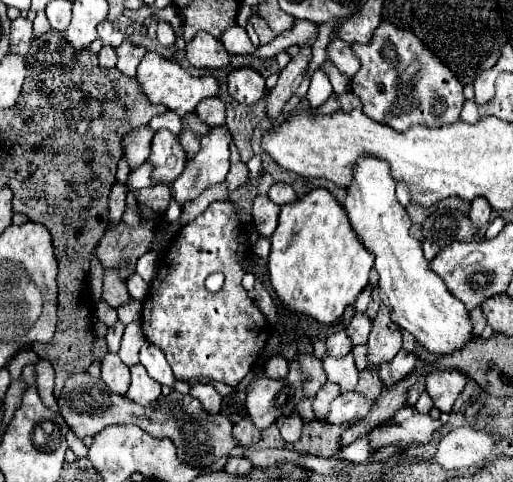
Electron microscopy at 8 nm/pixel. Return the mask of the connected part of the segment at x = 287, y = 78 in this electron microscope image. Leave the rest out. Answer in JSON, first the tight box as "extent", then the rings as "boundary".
{"extent":[267,45,311,123],"boundary":[[[299,45],[299,53],[289,59],[287,67],[281,71],[277,85],[269,93],[269,107],[267,117],[269,123],[279,119],[279,113],[285,101],[294,95],[300,98],[306,96],[309,88],[309,63],[311,63],[311,45]]]}

